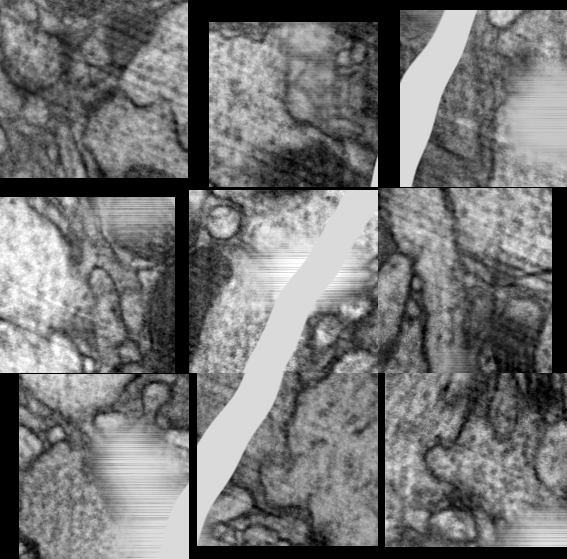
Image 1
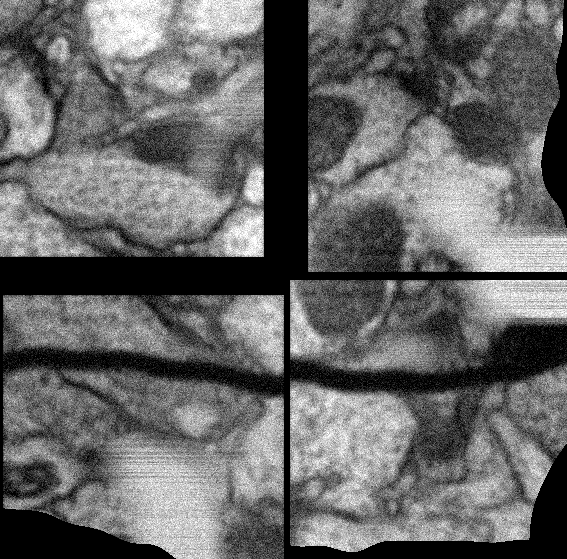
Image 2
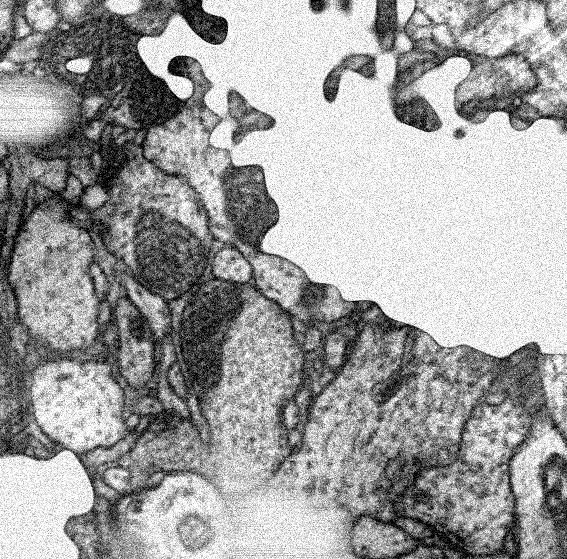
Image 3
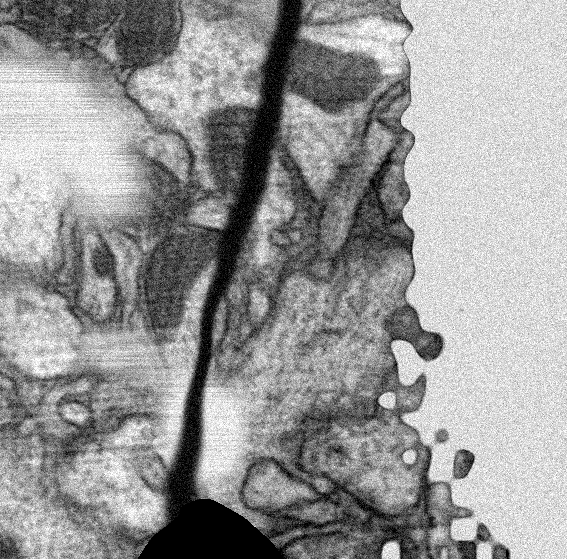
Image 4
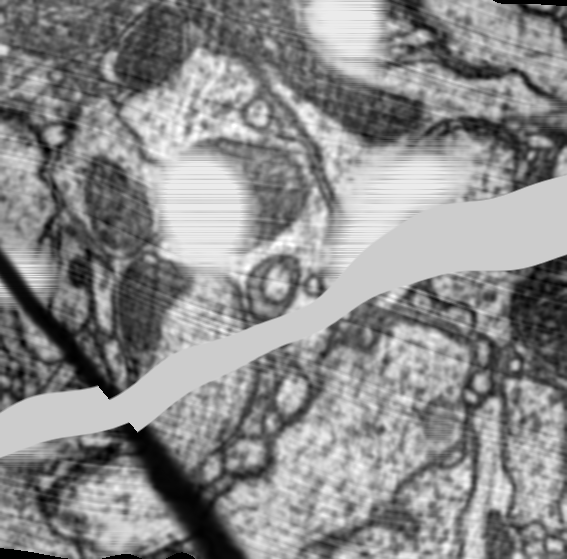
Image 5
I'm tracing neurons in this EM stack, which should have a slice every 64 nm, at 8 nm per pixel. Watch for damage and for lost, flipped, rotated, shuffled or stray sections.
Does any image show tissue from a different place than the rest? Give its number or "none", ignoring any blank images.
none

